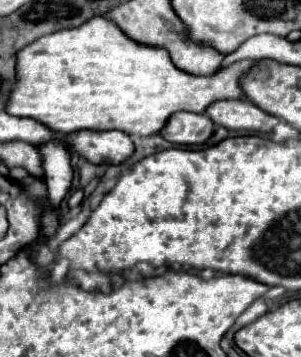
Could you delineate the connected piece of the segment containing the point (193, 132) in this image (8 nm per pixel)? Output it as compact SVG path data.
M175 112L173 118L181 122L179 134L169 134L161 130L161 136L173 144L203 144L213 134L213 122L207 114L193 114L193 112Z

